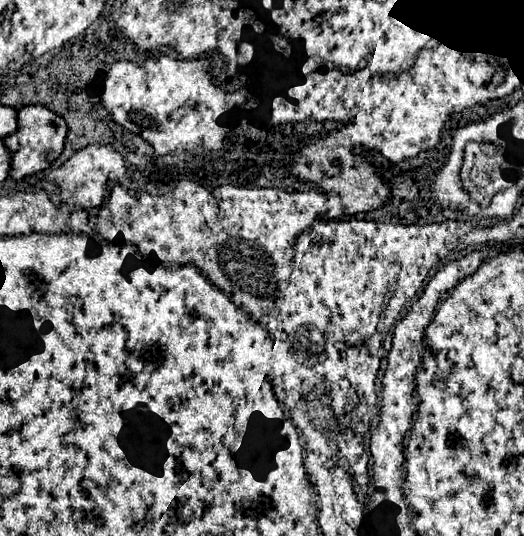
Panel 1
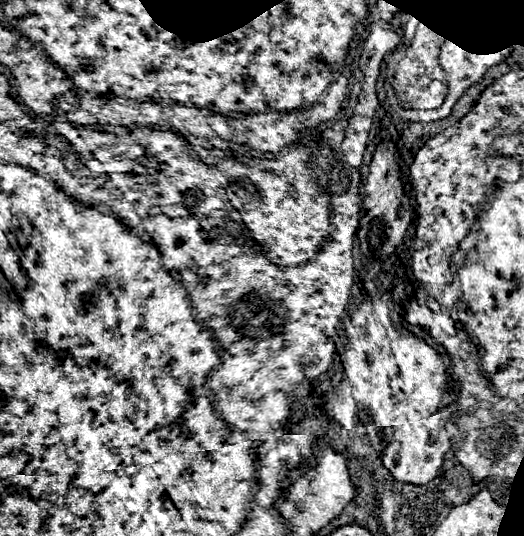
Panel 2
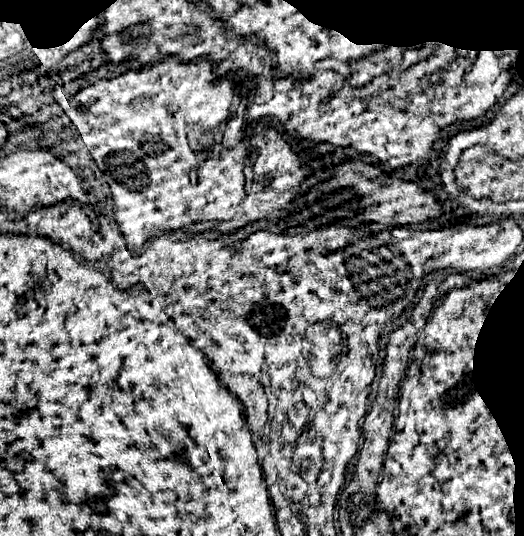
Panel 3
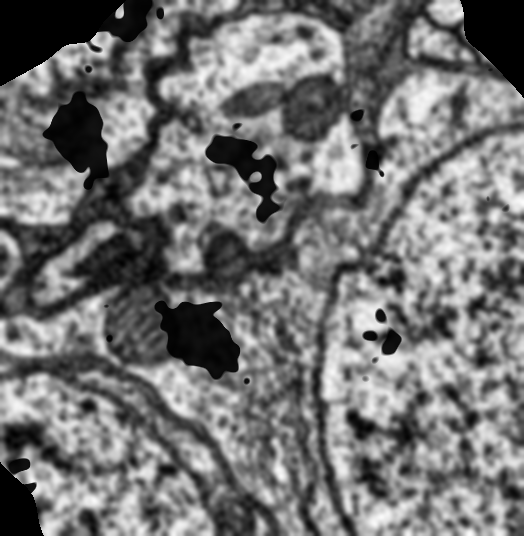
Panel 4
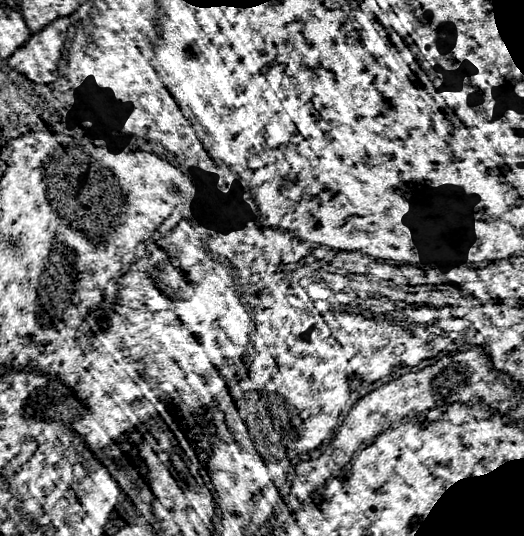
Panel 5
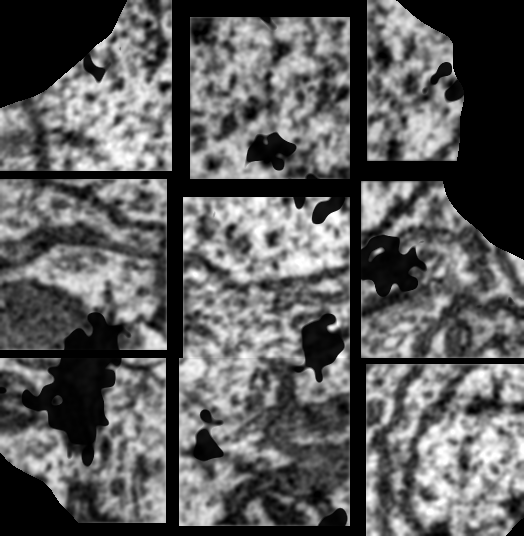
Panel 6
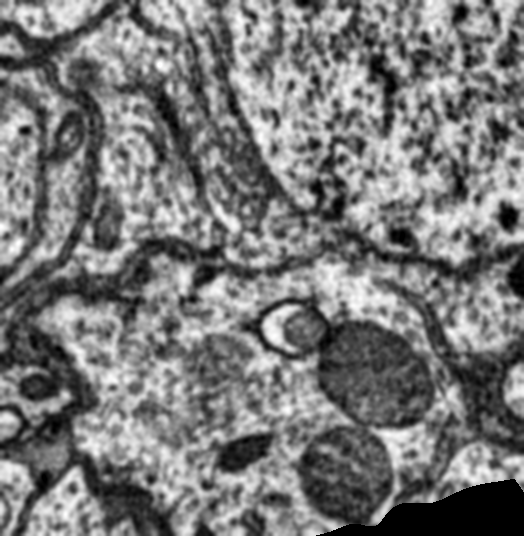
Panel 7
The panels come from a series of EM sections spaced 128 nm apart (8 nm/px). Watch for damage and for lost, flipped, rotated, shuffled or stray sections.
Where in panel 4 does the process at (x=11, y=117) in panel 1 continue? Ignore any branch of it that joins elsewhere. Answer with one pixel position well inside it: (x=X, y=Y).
(x=449, y=8)

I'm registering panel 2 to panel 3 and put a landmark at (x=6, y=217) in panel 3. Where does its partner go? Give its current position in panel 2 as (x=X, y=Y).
(x=261, y=516)

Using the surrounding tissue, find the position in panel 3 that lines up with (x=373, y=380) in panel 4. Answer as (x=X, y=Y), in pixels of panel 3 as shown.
(x=179, y=417)

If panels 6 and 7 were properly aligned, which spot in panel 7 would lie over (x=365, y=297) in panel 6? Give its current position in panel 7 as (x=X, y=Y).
(x=191, y=150)

